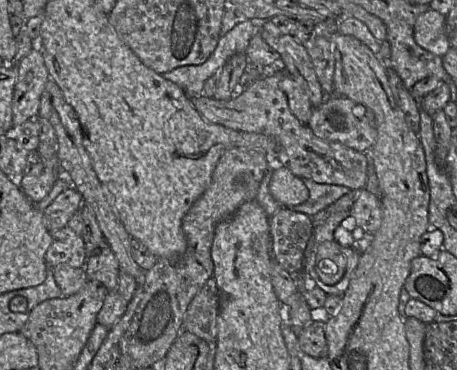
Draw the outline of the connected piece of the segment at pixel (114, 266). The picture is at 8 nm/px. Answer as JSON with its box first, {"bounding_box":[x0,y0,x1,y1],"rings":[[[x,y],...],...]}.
{"bounding_box":[83,245,119,292],"rings":[[[109,245],[97,255],[87,257],[83,267],[87,280],[102,284],[107,292],[118,291],[119,264]]]}

